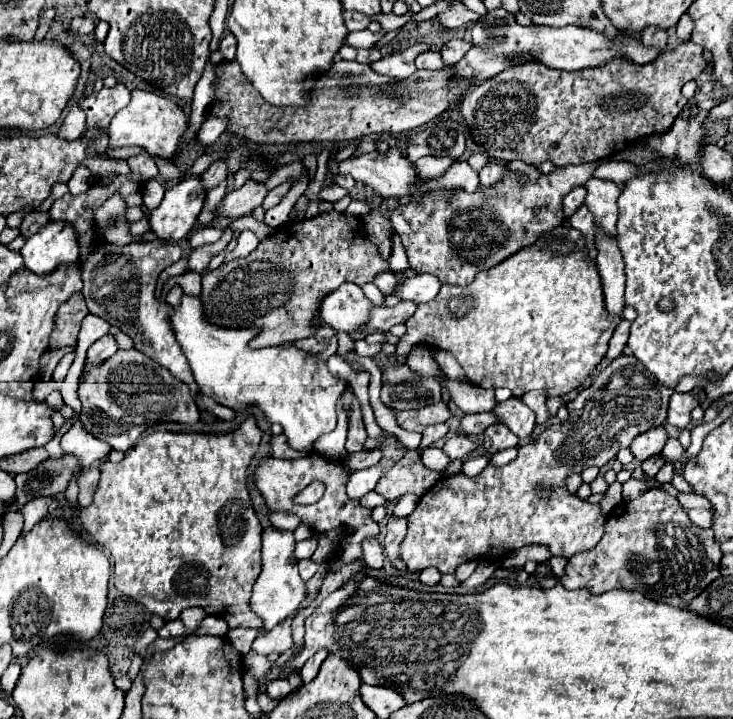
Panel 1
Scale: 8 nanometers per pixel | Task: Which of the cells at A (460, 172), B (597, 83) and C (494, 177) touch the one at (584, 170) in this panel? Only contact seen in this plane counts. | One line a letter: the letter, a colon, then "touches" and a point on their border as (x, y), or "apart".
A: touches (466, 190)
B: touches (584, 162)
C: touches (495, 184)

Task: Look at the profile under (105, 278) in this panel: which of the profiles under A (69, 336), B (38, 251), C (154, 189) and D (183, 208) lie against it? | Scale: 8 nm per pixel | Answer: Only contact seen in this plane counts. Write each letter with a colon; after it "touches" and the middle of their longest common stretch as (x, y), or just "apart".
A: touches (85, 302)
B: touches (73, 231)
C: touches (141, 196)
D: touches (166, 240)

